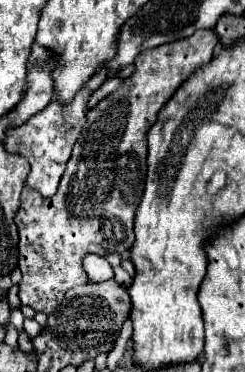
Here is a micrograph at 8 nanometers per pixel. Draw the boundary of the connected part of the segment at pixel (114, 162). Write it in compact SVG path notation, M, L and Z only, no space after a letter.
M198 29L192 37L160 45L140 53L134 61L134 73L120 83L120 87L104 97L94 109L86 113L86 125L72 149L72 157L66 165L64 177L58 191L52 197L42 197L36 189L24 187L22 205L16 213L18 225L18 267L22 271L20 281L20 301L30 305L34 311L46 315L64 299L64 293L74 285L86 283L86 273L82 269L82 259L86 253L96 253L104 257L106 253L126 253L134 243L134 213L144 193L146 181L146 133L154 125L158 111L166 105L172 93L202 65L214 57L218 45L218 35L212 29Z

